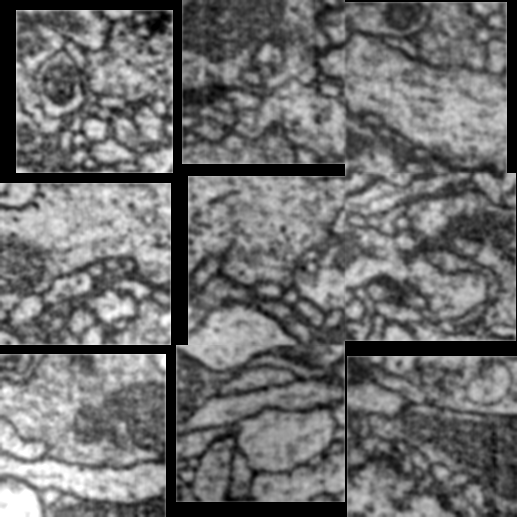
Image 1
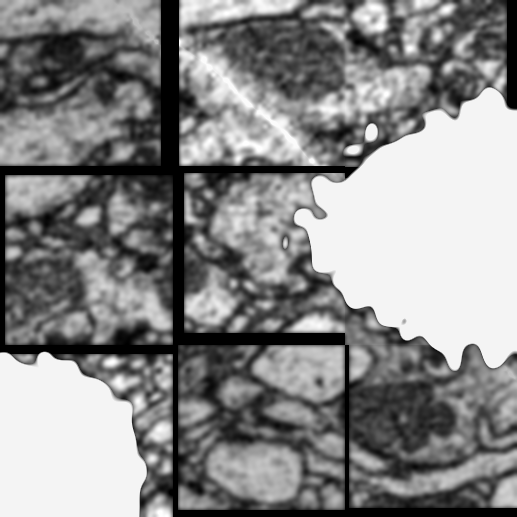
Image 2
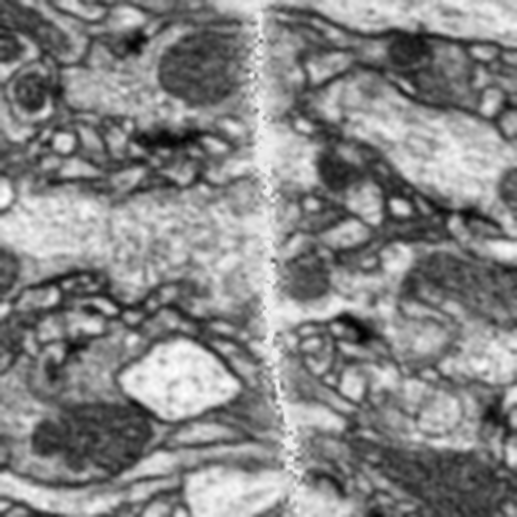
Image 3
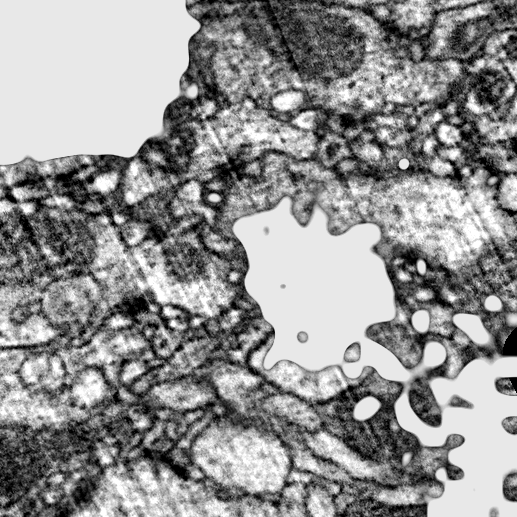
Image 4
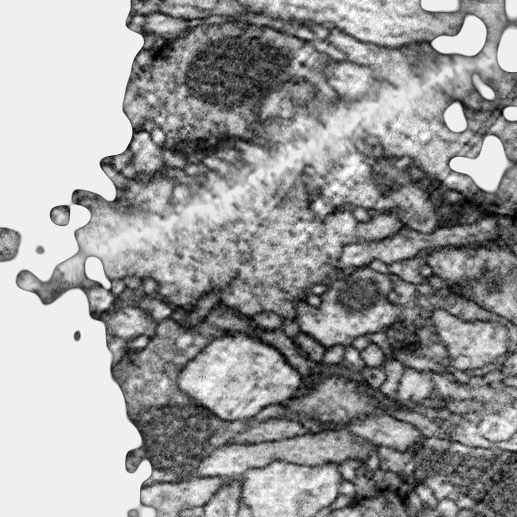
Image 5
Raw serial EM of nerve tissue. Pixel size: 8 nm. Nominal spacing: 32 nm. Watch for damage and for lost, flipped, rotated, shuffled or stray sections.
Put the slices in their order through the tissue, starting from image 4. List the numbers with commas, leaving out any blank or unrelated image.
4, 2, 3, 1, 5

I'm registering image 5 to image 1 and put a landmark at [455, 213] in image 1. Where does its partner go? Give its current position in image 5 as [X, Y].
[477, 264]

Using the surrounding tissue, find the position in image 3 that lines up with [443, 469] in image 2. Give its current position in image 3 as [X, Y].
[44, 488]

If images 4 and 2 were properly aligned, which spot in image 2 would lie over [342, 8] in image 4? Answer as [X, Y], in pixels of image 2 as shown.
[324, 23]

